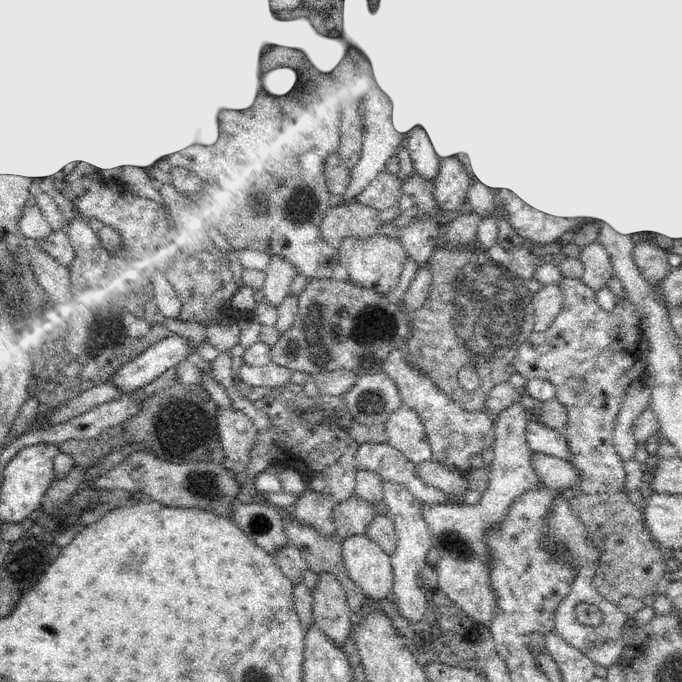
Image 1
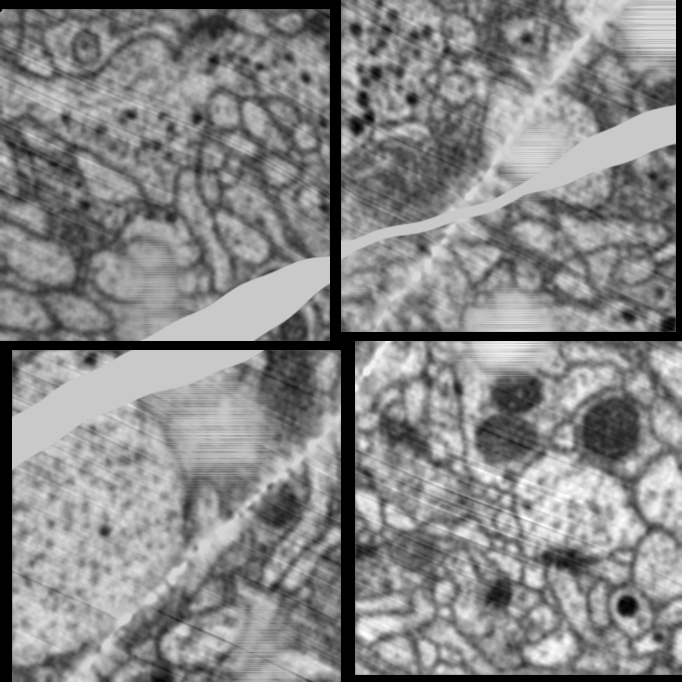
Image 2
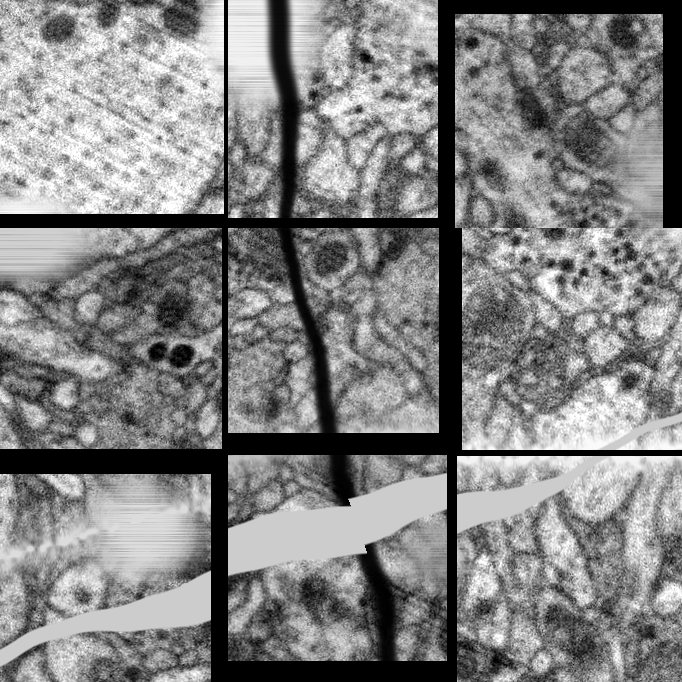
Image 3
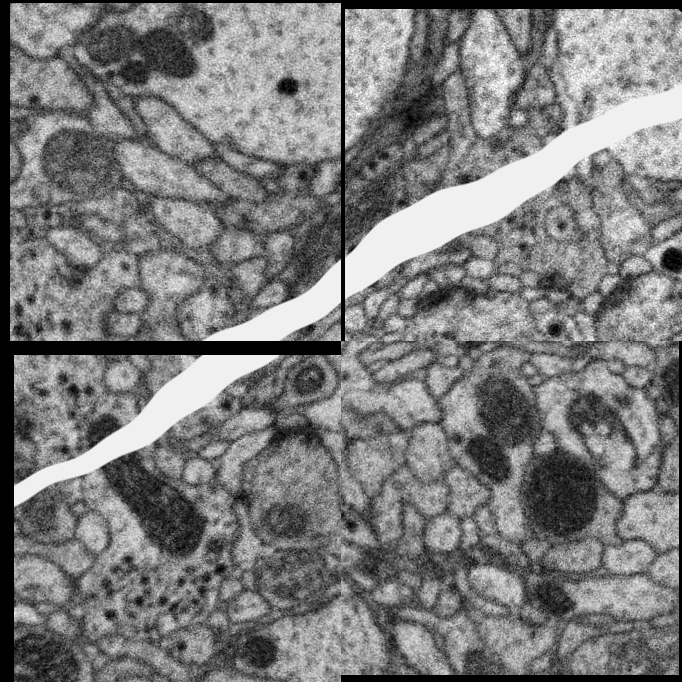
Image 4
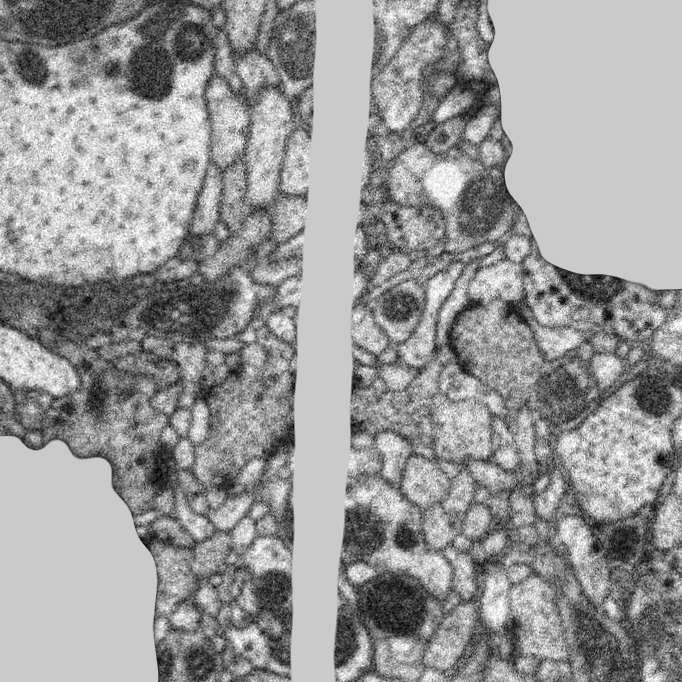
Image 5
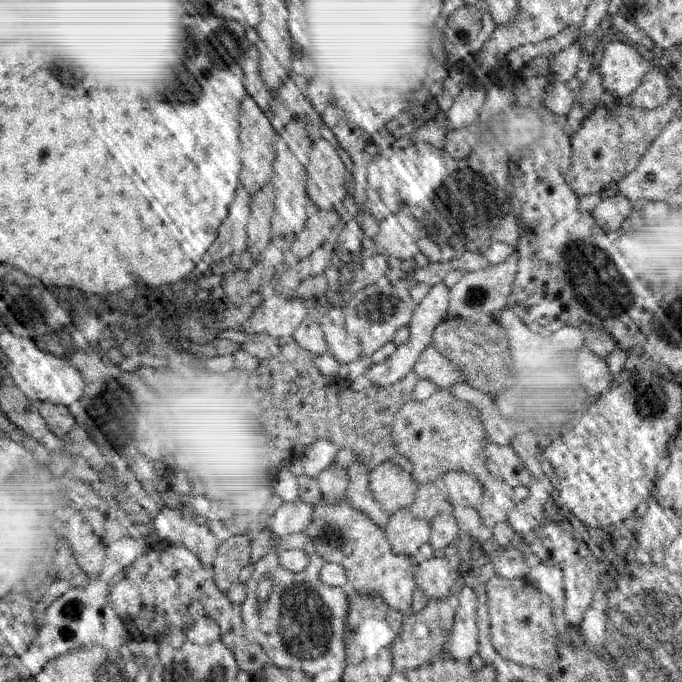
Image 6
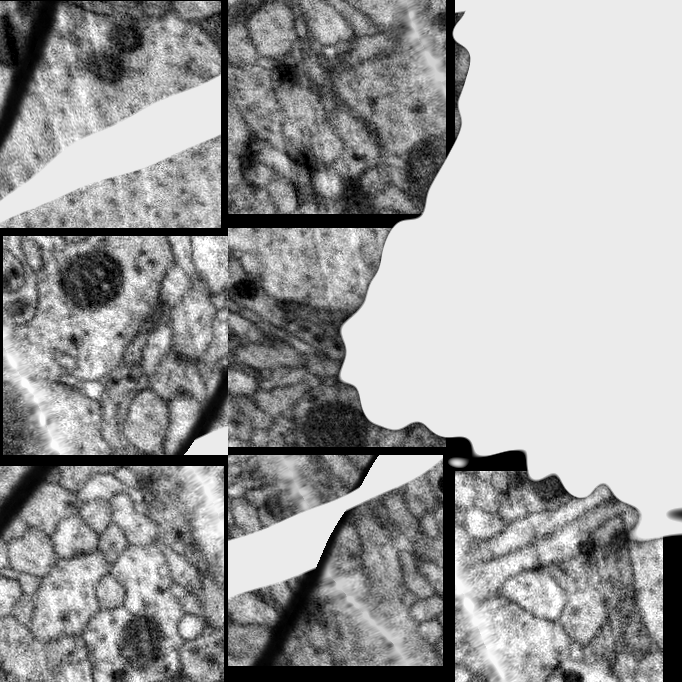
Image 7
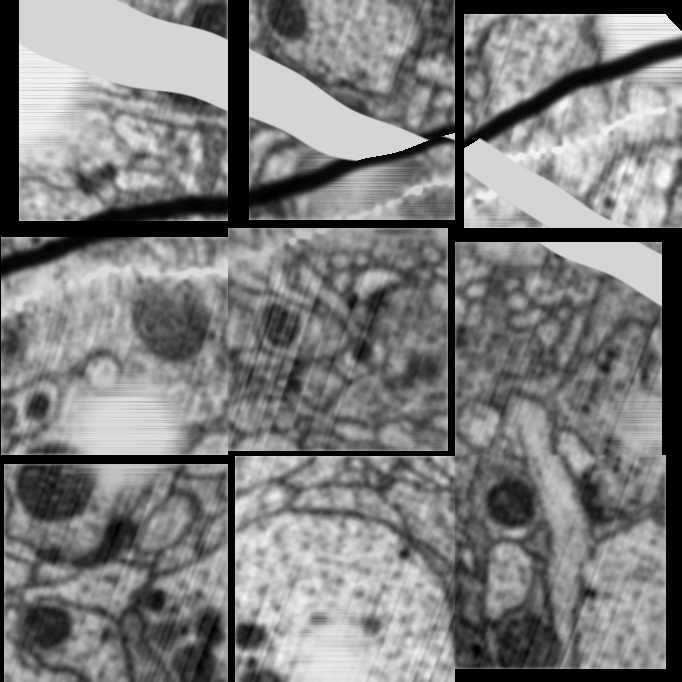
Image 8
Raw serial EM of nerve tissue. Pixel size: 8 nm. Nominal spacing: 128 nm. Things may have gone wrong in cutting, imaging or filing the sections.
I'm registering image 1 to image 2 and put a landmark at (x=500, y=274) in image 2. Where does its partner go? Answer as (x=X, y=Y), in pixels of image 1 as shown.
(x=408, y=201)

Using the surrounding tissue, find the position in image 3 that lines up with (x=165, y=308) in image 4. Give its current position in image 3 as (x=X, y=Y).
(x=361, y=156)

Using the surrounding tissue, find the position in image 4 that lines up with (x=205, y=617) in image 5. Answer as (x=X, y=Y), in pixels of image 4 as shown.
(x=641, y=374)

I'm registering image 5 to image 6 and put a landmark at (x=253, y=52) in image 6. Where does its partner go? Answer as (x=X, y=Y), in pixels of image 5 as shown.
(x=226, y=51)

